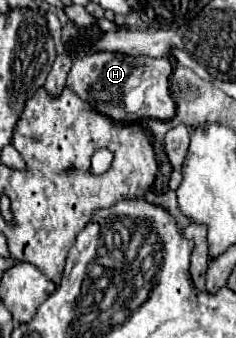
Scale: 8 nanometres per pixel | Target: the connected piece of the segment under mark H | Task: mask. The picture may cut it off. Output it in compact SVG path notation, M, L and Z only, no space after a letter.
M101 50L77 56L73 60L73 68L67 76L67 88L73 90L81 100L89 102L93 110L115 122L131 124L137 120L141 122L141 118L171 120L175 116L175 100L169 90L171 74L173 64L169 58L135 58L129 54Z

